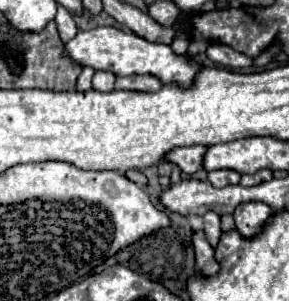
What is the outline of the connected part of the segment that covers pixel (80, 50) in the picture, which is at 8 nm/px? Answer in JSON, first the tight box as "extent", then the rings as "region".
{"extent":[64,27,202,85],"region":[[[96,27],[90,31],[78,31],[74,39],[64,43],[64,51],[68,57],[80,67],[92,67],[96,71],[110,71],[118,77],[124,75],[154,75],[162,83],[178,81],[178,85],[190,85],[194,73],[202,69],[196,61],[186,59],[186,55],[176,55],[170,45],[150,43],[130,31],[120,31],[116,27]]]}

